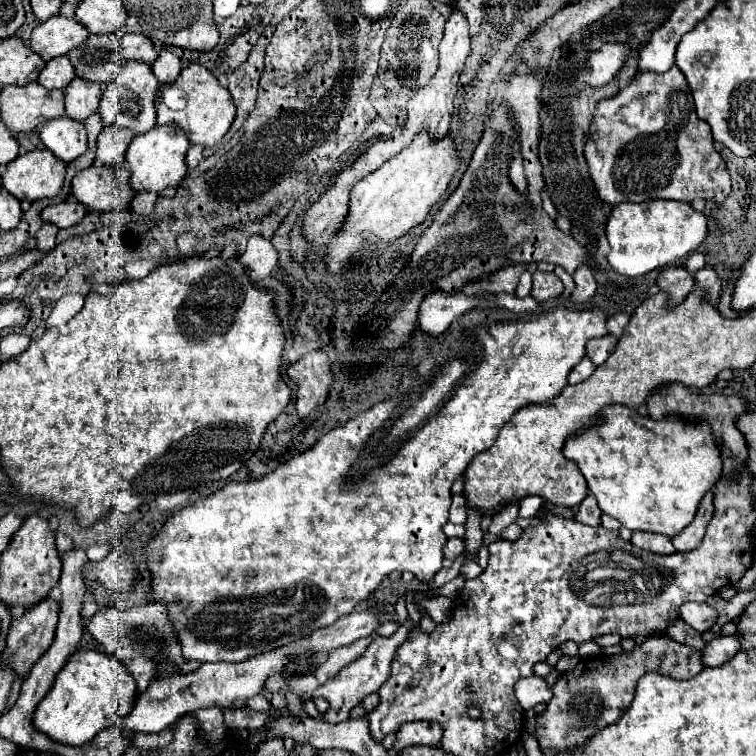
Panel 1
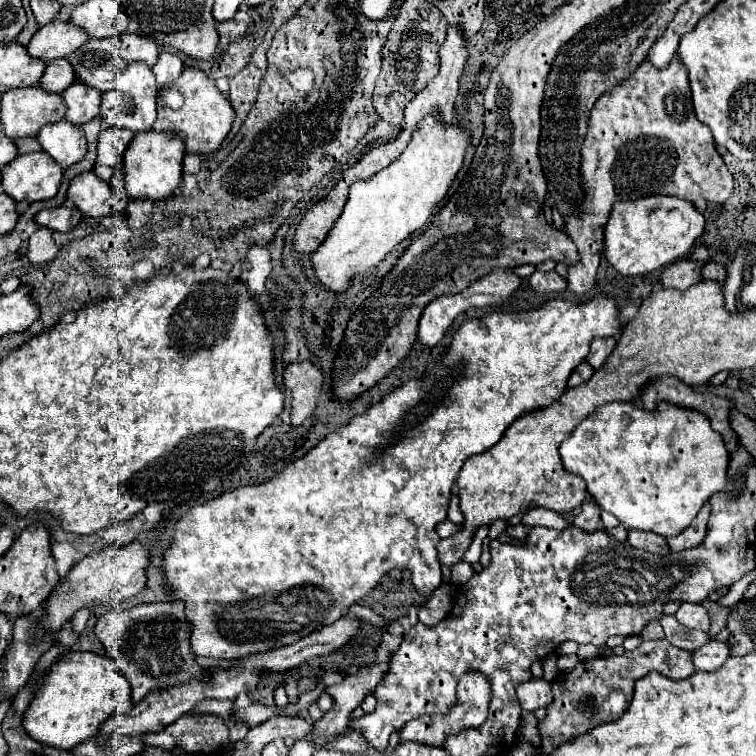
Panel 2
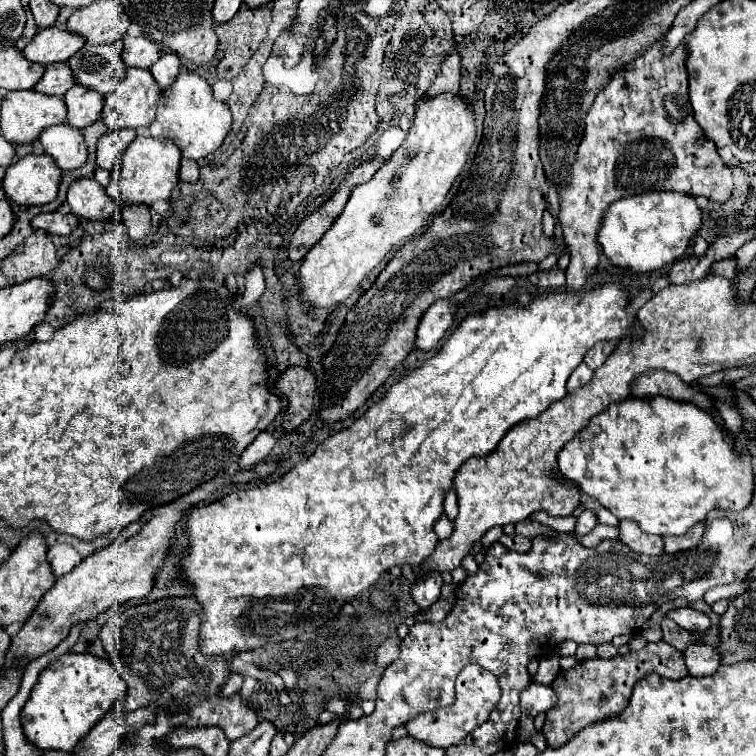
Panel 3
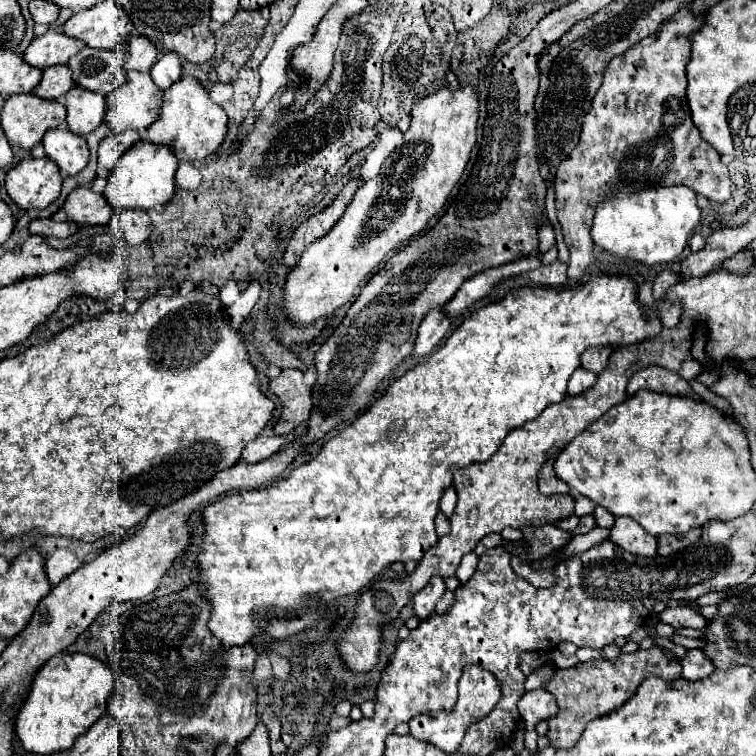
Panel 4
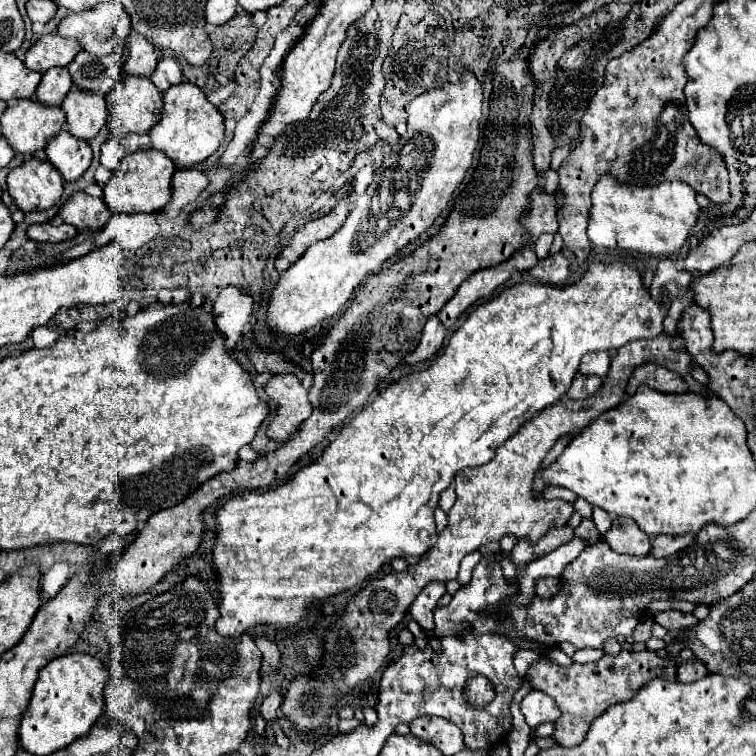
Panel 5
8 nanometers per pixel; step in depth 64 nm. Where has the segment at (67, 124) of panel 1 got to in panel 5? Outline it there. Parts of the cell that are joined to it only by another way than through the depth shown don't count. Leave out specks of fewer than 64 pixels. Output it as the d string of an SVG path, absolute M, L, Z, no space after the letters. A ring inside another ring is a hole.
M62 130L48 142L46 156L52 162L52 166L62 174L64 180L74 182L90 166L92 148L88 146L88 142L72 138L72 134Z

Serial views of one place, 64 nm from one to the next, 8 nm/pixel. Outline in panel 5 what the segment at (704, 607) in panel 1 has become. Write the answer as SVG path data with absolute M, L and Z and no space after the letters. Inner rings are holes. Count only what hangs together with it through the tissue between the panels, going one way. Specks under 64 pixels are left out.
M666 610L666 612L656 614L654 622L666 630L682 630L682 628L698 624L698 620L692 614L684 614L684 612L676 612L676 610Z

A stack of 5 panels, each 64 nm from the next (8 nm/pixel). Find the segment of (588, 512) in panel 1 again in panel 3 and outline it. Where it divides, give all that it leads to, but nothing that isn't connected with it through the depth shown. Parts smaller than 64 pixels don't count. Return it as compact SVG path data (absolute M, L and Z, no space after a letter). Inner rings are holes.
M584 510L580 516L578 516L578 522L576 522L576 534L580 536L580 534L586 534L586 532L590 532L594 526L598 524L598 520L596 520L596 514L592 512L592 510Z

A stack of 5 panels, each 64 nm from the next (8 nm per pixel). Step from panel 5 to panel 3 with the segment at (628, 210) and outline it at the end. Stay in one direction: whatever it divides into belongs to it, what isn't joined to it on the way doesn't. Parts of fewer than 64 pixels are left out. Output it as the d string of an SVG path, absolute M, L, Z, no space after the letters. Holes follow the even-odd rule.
M646 192L616 200L608 206L598 230L598 244L612 264L628 266L636 272L652 272L680 260L700 224L702 212L692 196L676 192Z

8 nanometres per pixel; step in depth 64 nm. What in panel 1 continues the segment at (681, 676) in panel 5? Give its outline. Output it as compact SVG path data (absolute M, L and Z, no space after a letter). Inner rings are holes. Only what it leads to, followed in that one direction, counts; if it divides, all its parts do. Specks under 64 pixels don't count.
M736 634L732 636L716 636L712 642L708 642L702 648L702 662L708 668L716 668L722 666L724 662L728 662L740 648L740 640Z

